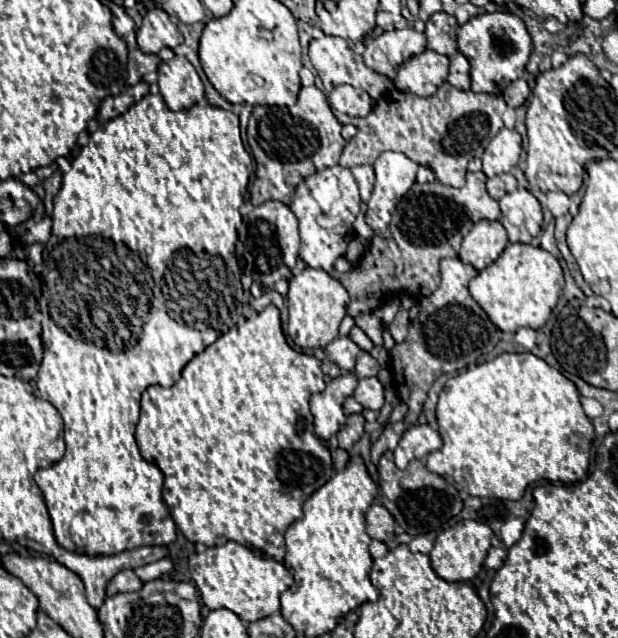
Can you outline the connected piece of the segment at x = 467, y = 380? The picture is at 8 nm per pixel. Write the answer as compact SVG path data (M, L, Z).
M530 352L500 354L492 362L478 364L450 378L440 392L436 416L444 446L428 456L426 468L450 484L454 478L456 488L470 496L520 500L526 486L536 480L580 482L588 474L594 426L582 410L578 390L558 370Z

